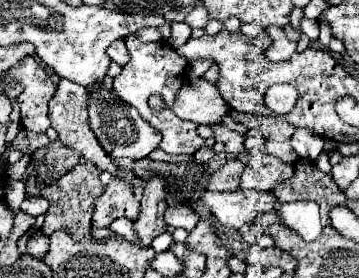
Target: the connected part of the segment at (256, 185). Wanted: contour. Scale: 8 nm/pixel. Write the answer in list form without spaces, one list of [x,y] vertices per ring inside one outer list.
[[[253,154],[245,162],[245,170],[241,176],[239,188],[253,188],[261,192],[273,190],[279,182],[293,176],[293,166],[283,164],[283,160],[267,154]]]

